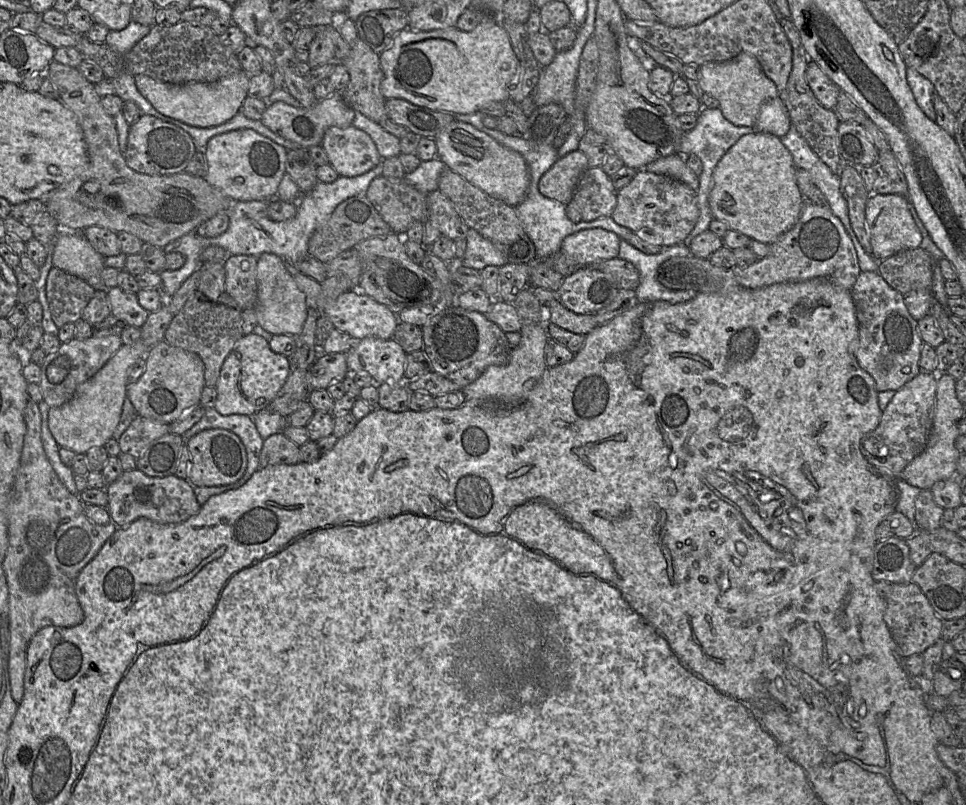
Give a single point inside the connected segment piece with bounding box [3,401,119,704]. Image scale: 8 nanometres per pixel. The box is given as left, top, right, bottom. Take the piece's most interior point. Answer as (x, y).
(50, 539)

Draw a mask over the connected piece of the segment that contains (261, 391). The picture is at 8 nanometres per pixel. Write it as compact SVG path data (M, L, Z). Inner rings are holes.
M254 332L244 335L236 342L221 368L220 377L215 386L216 411L221 415L255 415L269 406L292 370L291 361L286 356L273 352L265 338Z

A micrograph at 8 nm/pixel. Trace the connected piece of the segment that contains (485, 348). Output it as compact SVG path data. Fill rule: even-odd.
M458 305L438 309L422 327L422 331L422 350L430 359L433 371L461 388L478 379L489 366L506 364L512 350L506 334L497 324L483 313L466 310Z

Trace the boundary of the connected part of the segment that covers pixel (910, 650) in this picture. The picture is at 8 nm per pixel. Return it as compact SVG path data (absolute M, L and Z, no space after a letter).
M913 581L905 584L892 584L892 590L886 598L884 620L904 658L914 654L923 654L927 648L941 638L944 624L944 620L935 613L921 588Z

